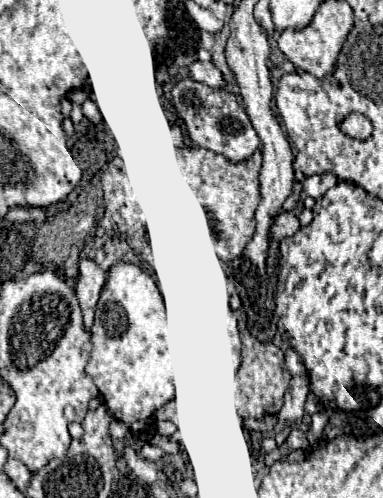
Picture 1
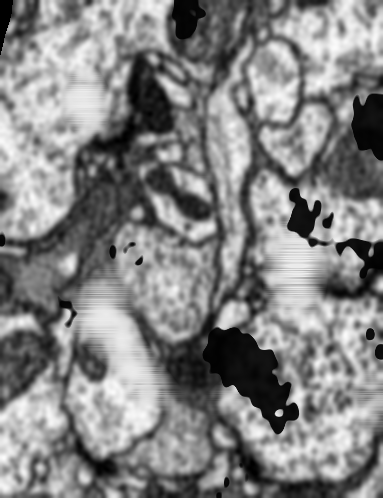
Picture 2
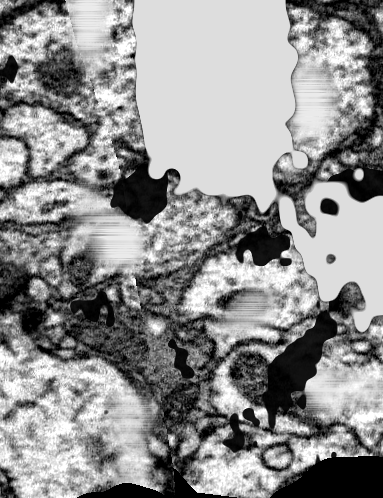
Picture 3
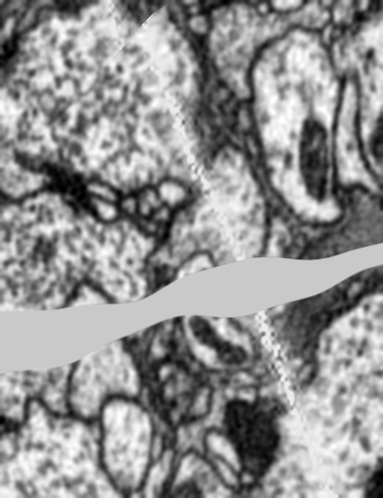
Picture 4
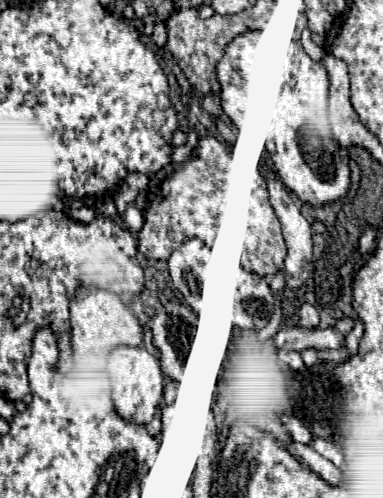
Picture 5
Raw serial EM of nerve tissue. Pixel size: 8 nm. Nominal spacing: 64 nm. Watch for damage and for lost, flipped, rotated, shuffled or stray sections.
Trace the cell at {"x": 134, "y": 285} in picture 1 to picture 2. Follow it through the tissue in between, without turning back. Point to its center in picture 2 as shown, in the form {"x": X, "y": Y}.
{"x": 112, "y": 393}

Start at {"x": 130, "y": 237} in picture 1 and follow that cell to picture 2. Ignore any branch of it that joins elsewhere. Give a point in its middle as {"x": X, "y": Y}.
{"x": 168, "y": 280}

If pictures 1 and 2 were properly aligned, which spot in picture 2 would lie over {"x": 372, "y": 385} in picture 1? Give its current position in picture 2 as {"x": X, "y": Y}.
{"x": 327, "y": 481}

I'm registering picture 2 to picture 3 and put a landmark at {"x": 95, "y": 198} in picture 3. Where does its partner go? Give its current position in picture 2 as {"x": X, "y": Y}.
{"x": 234, "y": 196}

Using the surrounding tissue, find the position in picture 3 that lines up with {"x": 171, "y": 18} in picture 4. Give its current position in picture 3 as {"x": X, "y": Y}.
{"x": 333, "y": 153}

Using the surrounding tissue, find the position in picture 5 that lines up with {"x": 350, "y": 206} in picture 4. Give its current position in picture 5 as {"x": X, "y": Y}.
{"x": 351, "y": 168}

